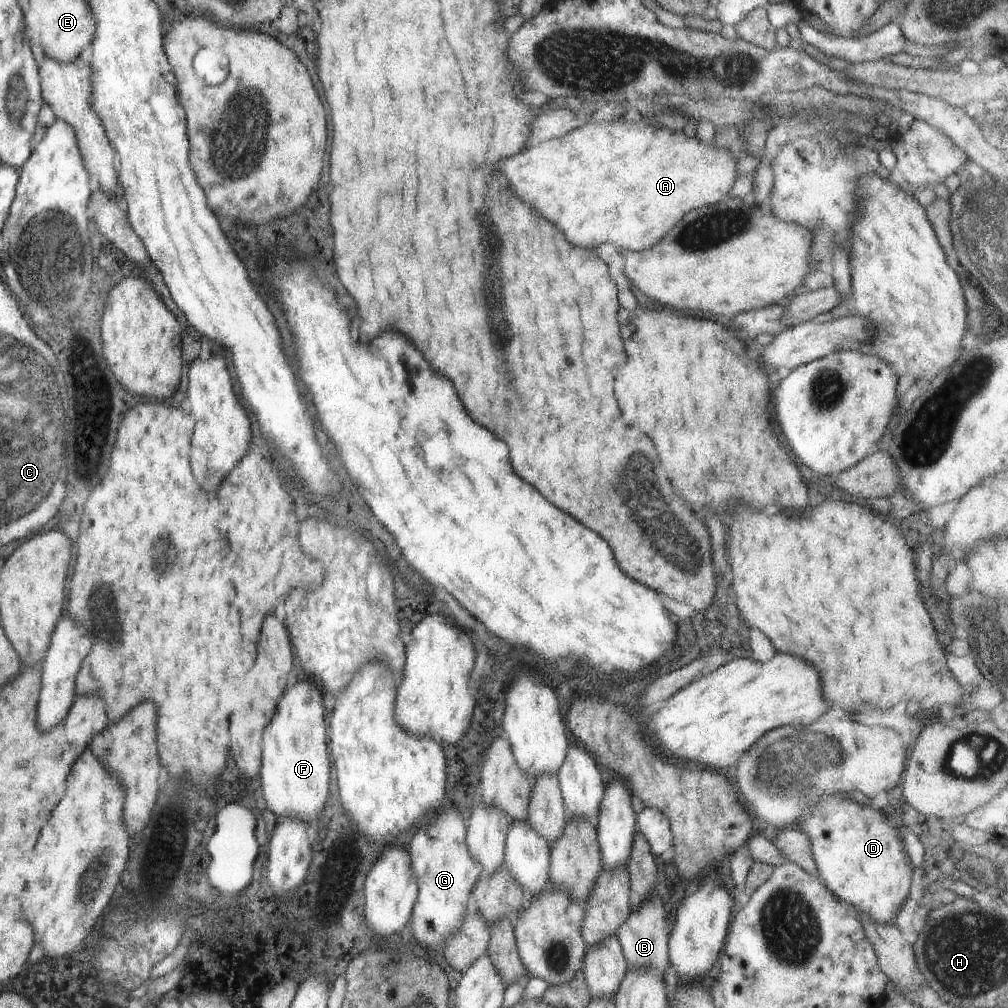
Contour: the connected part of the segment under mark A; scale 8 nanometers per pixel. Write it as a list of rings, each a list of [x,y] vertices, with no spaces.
[[[592,120],[568,136],[527,146],[520,154],[498,162],[498,170],[510,182],[512,192],[554,224],[570,244],[594,248],[608,242],[632,252],[654,246],[691,210],[722,201],[738,177],[732,150],[720,148],[714,142],[702,144],[694,131],[672,131],[648,120],[632,123]]]

